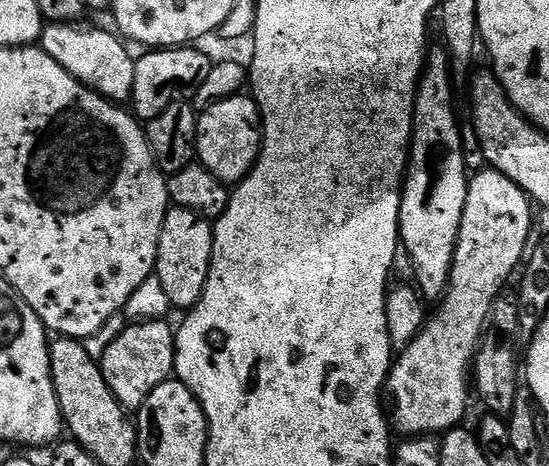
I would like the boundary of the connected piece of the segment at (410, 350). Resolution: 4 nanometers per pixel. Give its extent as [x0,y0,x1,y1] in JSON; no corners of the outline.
[384,169,532,437]

